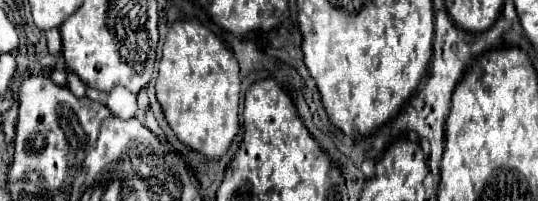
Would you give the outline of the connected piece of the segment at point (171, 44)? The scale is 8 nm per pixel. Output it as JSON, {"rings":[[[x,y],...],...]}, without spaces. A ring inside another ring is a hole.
{"rings":[[[178,20],[168,30],[158,64],[156,96],[178,140],[204,154],[208,160],[218,160],[224,156],[242,130],[238,118],[238,62],[224,42],[200,22]]]}

